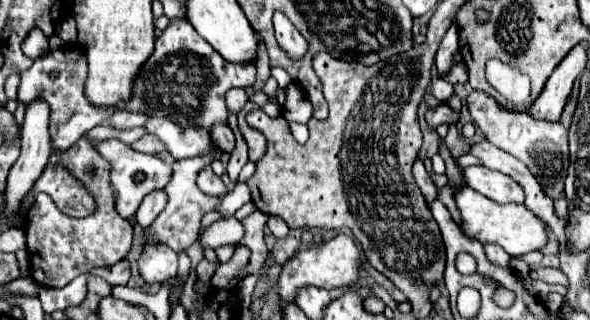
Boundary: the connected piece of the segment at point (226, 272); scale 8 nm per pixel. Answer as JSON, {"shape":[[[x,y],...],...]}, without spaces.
{"shape":[[[235,245],[235,255],[227,263],[219,265],[219,269],[215,271],[215,275],[211,277],[211,287],[213,289],[229,287],[229,283],[233,279],[237,279],[239,273],[247,267],[249,257],[251,257],[251,251],[245,245]]]}

